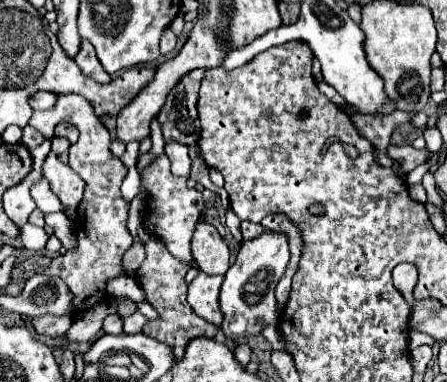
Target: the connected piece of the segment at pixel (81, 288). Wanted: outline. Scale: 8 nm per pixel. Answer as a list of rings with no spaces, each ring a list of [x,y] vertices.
[[[75,93],[57,95],[55,107],[45,111],[35,111],[29,125],[37,127],[47,139],[53,135],[57,123],[71,123],[81,131],[81,137],[69,149],[69,165],[85,181],[85,195],[77,207],[77,247],[59,255],[41,273],[61,277],[75,295],[75,313],[81,313],[107,299],[105,285],[109,279],[123,275],[123,253],[131,247],[133,237],[127,229],[129,203],[121,197],[121,183],[127,175],[127,167],[109,151],[111,137],[105,125],[99,121],[91,103]]]

